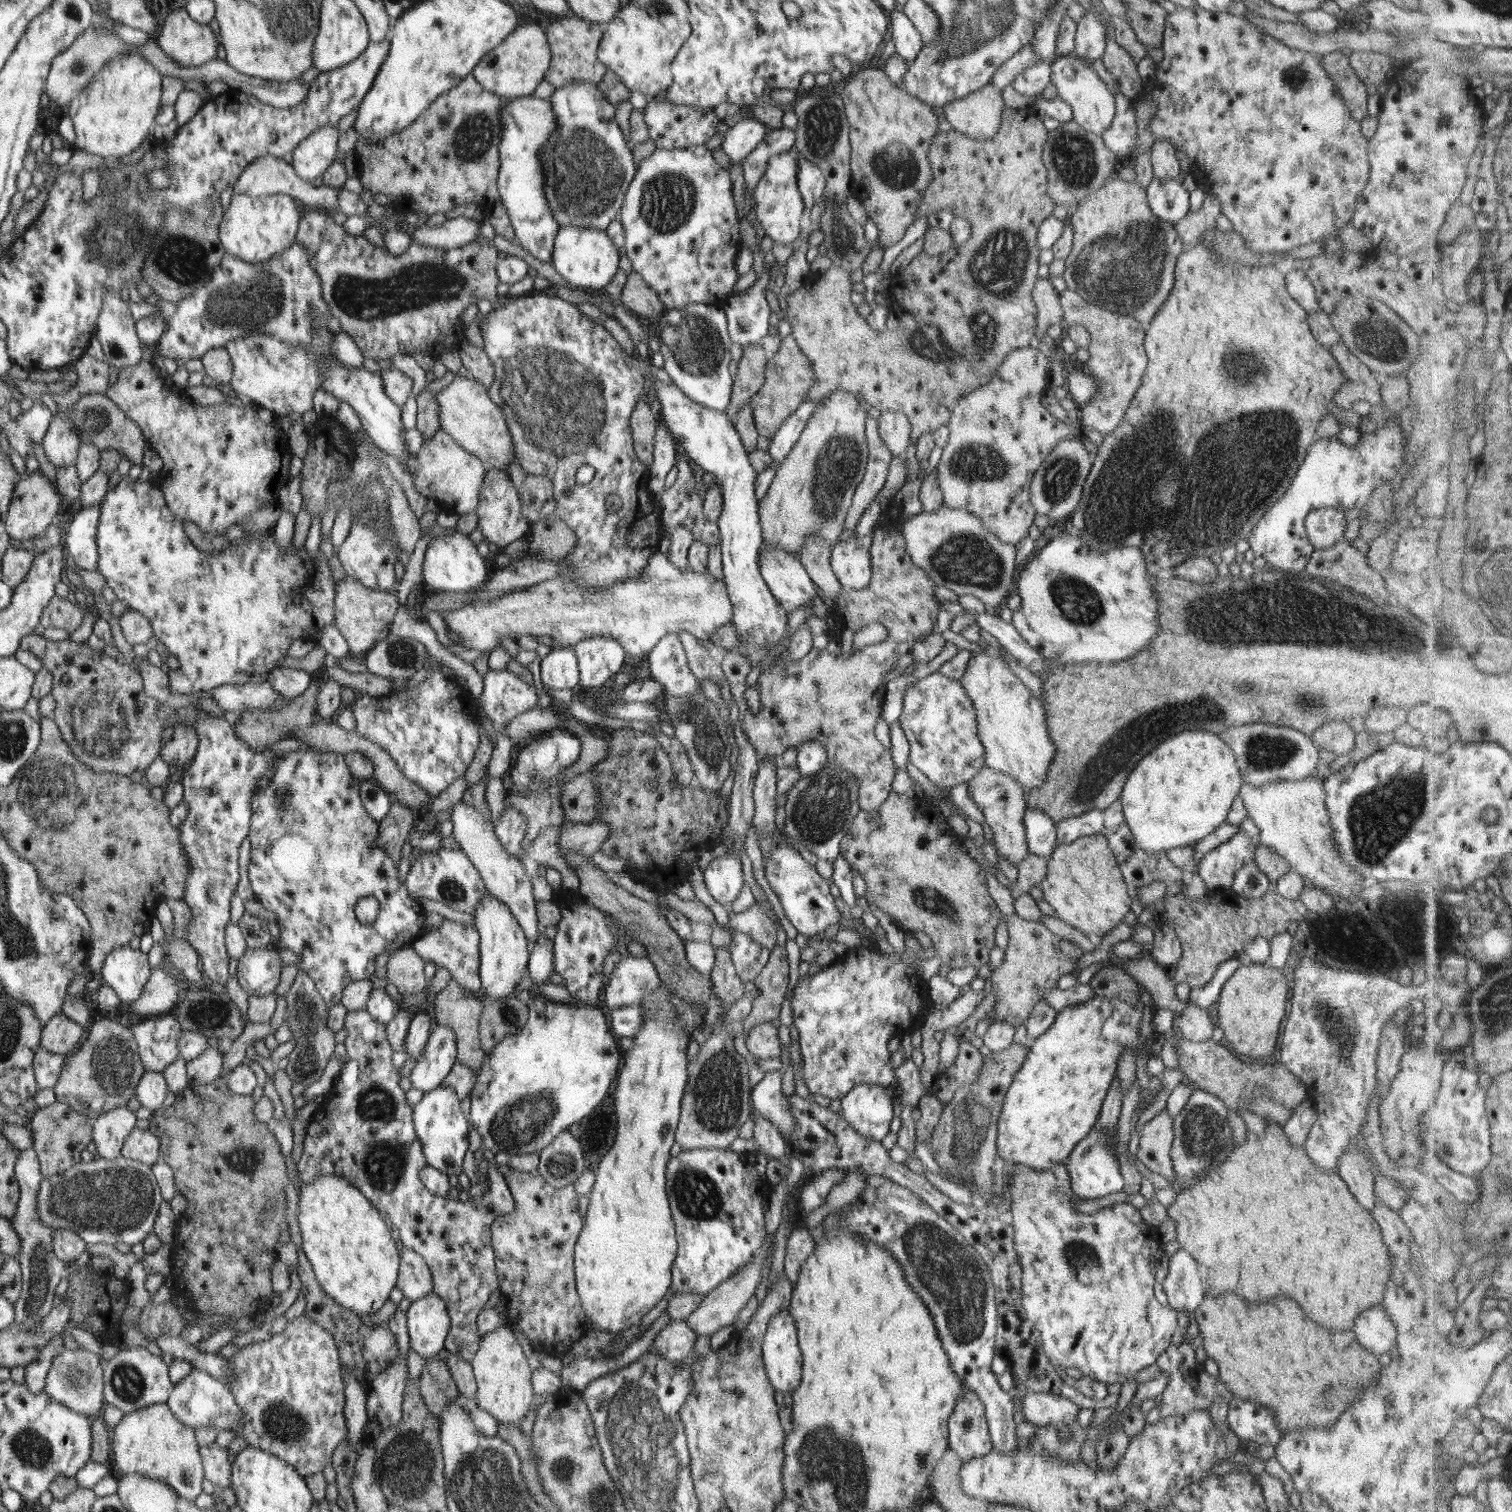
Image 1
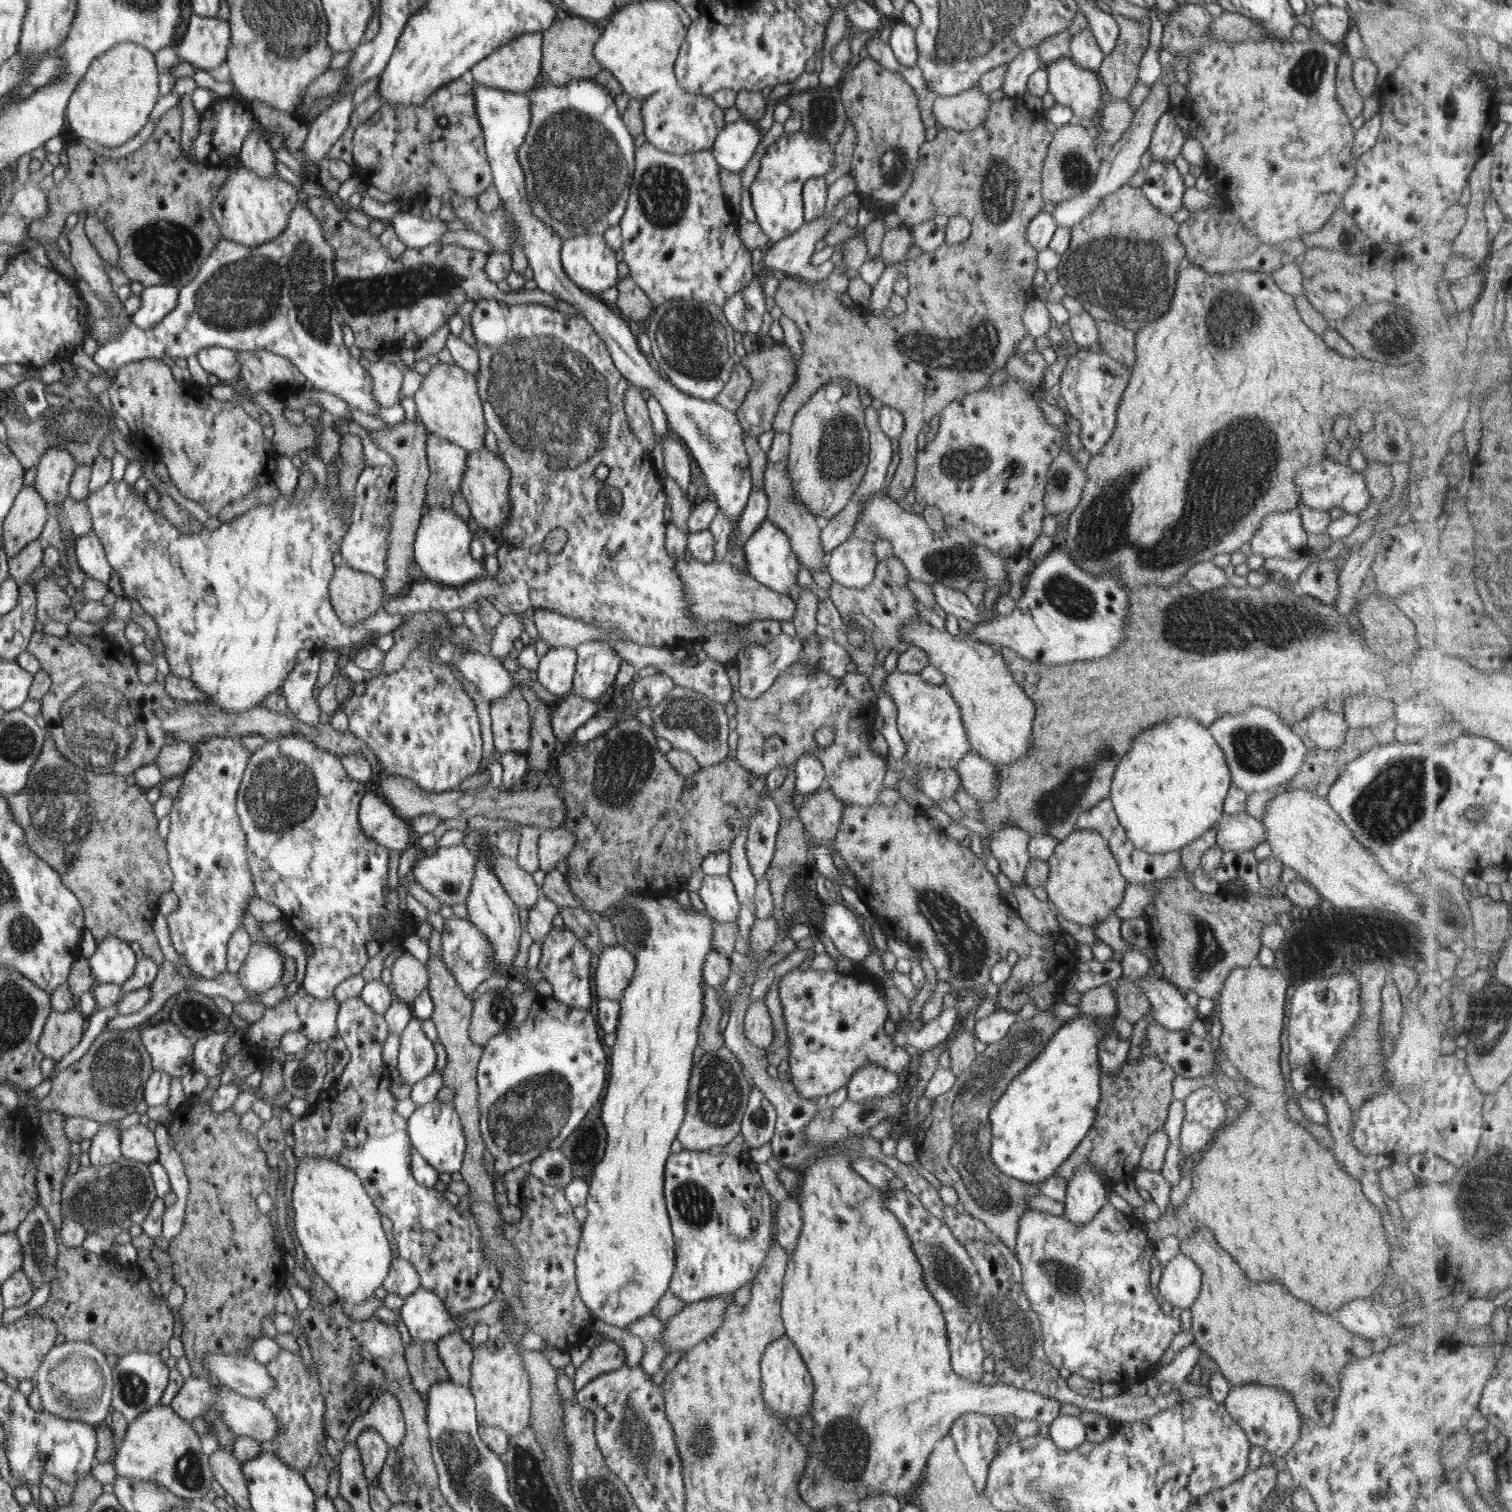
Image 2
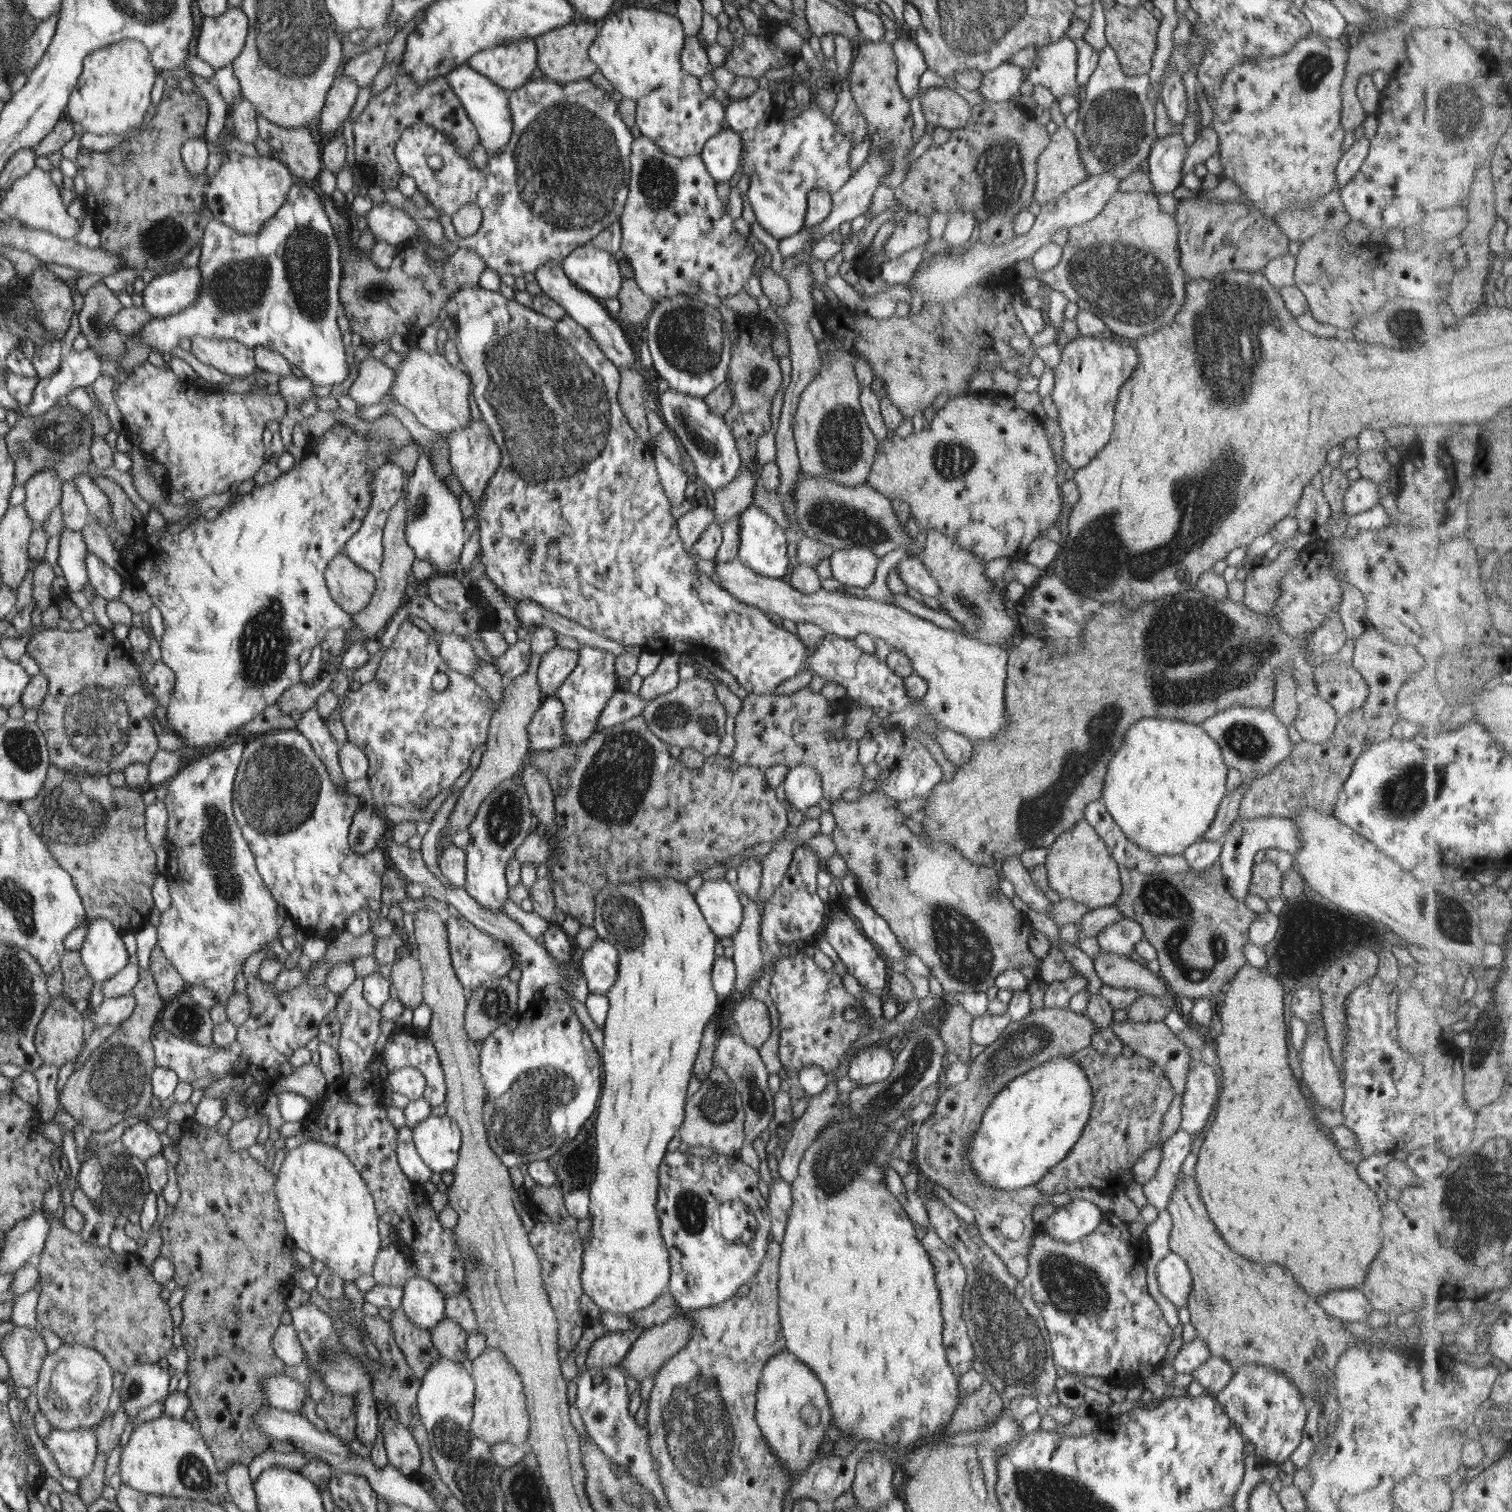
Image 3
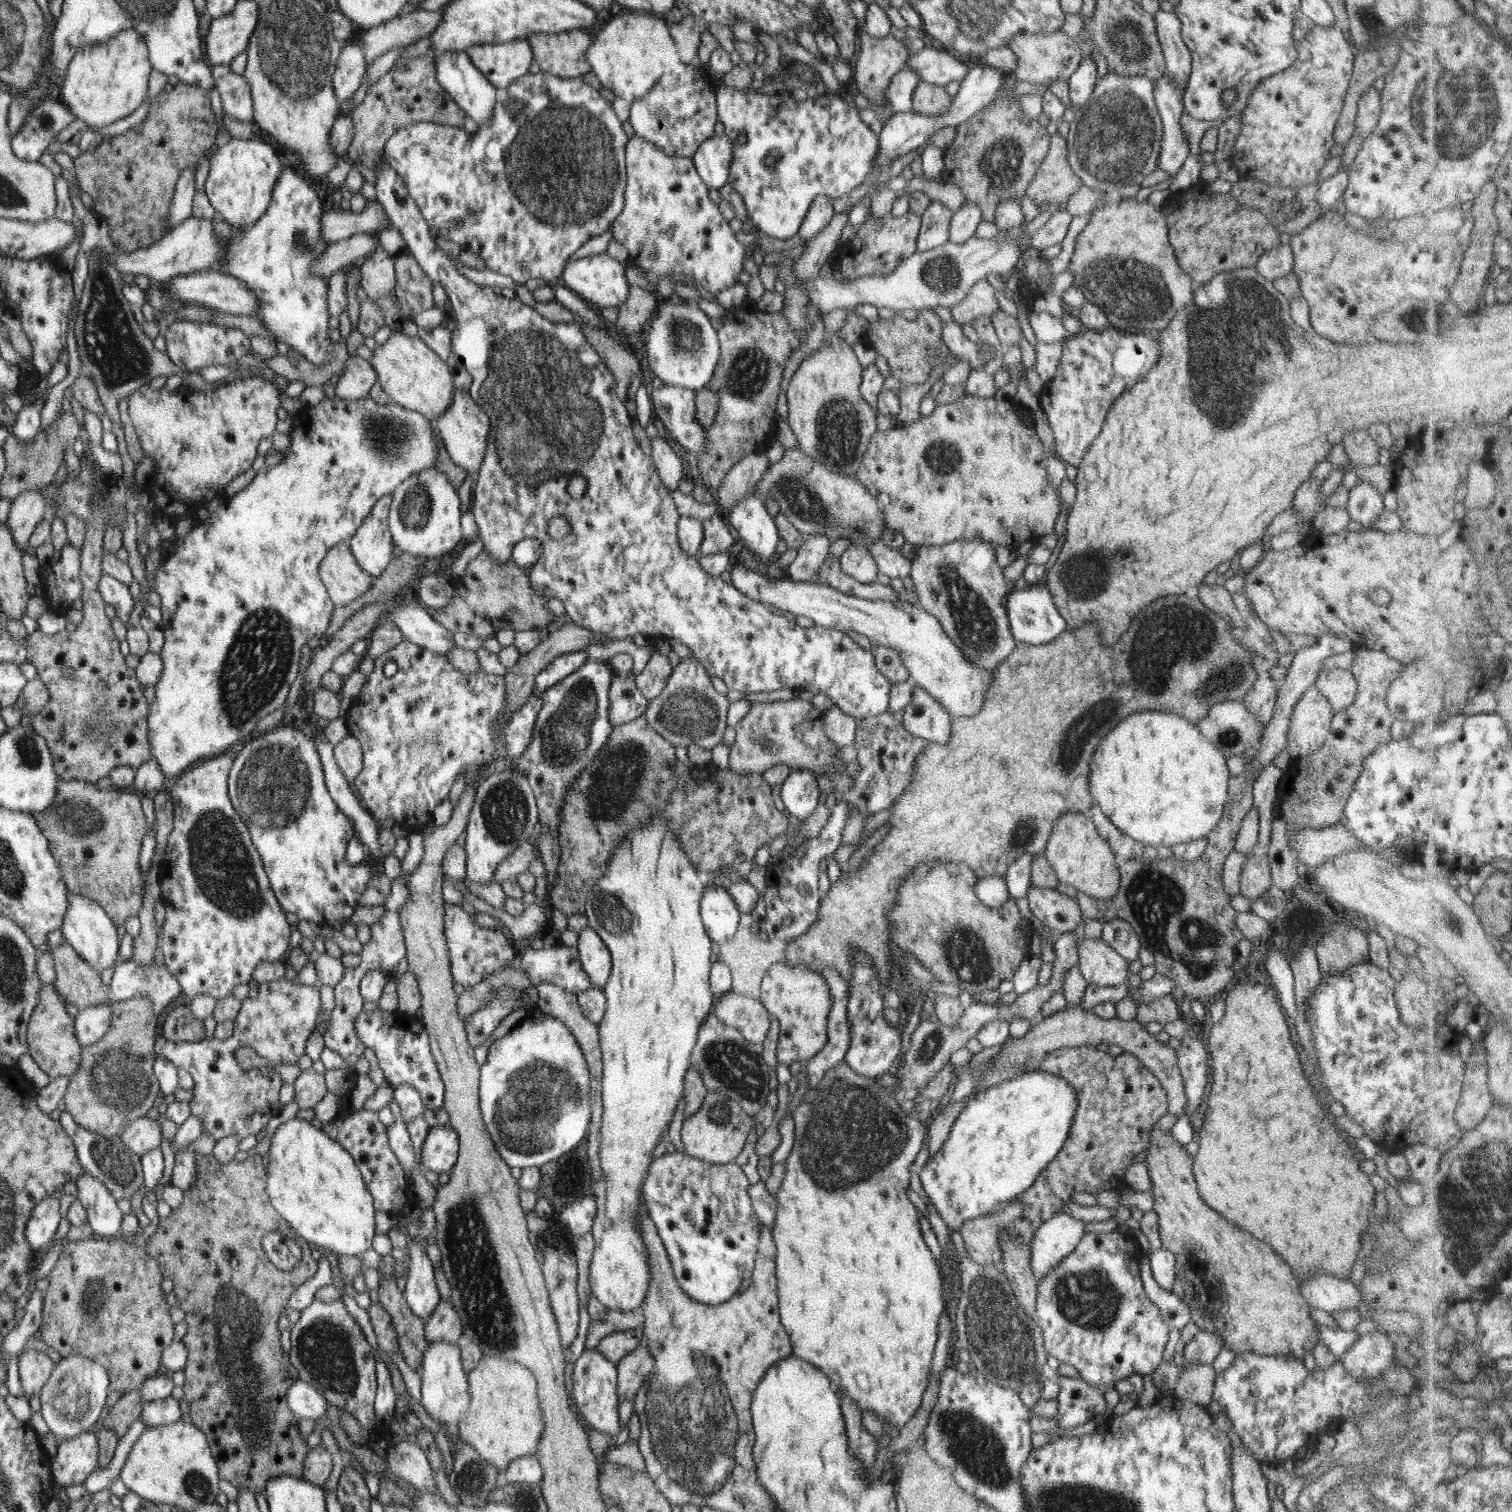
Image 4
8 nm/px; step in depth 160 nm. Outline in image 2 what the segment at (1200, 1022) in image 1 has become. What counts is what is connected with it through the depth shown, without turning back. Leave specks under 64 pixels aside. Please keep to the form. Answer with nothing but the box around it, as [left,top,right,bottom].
[1132,974,1197,1031]

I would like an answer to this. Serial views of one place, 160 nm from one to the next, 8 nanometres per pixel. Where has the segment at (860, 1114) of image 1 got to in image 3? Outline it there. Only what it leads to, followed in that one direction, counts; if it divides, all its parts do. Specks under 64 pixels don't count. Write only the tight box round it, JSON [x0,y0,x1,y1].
[848,1047,894,1087]

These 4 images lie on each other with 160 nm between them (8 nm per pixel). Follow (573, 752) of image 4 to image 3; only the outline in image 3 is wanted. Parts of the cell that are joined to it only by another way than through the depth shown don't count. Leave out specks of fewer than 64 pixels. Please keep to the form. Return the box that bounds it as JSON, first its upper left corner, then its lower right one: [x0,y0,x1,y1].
[554,645,618,748]

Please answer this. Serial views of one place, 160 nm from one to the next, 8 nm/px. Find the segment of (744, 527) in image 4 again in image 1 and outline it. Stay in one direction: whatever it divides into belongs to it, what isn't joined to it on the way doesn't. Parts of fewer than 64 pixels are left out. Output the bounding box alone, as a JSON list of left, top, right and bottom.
[759,550,816,613]

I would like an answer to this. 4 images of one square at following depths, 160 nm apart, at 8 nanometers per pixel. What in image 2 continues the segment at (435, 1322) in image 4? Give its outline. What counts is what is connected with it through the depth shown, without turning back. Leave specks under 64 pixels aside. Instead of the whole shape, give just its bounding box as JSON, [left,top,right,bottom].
[436,1330,474,1386]

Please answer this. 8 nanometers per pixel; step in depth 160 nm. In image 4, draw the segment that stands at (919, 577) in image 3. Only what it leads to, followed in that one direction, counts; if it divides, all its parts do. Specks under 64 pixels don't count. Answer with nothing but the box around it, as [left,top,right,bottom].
[868,540,911,578]

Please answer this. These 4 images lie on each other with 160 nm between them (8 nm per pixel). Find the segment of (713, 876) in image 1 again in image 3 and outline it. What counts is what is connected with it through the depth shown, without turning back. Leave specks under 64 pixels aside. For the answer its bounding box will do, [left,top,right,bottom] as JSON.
[694,877,743,938]

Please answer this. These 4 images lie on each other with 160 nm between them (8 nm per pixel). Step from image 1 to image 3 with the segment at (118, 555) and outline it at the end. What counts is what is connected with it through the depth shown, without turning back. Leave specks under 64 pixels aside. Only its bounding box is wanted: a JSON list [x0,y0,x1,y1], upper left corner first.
[72,425,401,759]

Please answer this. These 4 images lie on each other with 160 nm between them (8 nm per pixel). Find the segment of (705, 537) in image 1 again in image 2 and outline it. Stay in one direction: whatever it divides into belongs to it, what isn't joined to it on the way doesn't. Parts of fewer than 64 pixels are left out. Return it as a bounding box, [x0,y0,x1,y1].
[659,432,690,498]

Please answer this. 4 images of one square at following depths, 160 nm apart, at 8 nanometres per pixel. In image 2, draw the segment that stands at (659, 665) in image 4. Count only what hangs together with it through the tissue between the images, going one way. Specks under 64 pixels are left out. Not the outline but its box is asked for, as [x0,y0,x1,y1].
[633,672,676,710]

